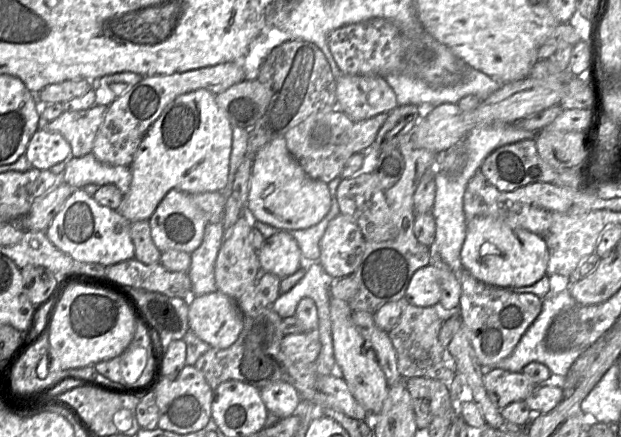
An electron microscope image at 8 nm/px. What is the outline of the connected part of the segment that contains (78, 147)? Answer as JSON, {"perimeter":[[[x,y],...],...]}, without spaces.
{"perimeter":[[[97,105],[82,111],[63,112],[44,128],[60,133],[71,145],[73,157],[92,152],[97,131],[102,124],[108,106]]]}

